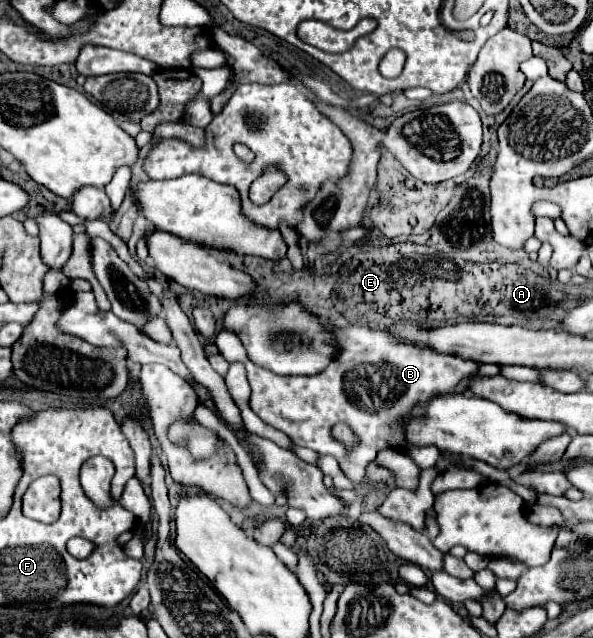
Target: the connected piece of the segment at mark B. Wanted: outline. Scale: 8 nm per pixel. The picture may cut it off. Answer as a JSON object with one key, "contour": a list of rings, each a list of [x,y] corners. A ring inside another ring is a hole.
{"contour":[[[350,325],[344,329],[340,329],[340,327],[332,327],[332,329],[338,337],[340,353],[338,353],[338,357],[334,357],[334,361],[328,365],[328,369],[324,373],[318,373],[314,377],[278,377],[278,375],[270,373],[268,369],[252,365],[252,361],[246,357],[246,351],[244,351],[238,335],[234,335],[232,331],[221,330],[215,339],[215,345],[219,349],[220,355],[228,363],[240,361],[246,367],[246,377],[252,387],[250,409],[264,423],[272,425],[278,431],[284,431],[292,439],[292,443],[296,443],[300,447],[308,447],[316,453],[334,455],[342,463],[342,471],[348,475],[350,481],[362,481],[366,461],[372,461],[372,457],[376,457],[378,449],[382,449],[382,447],[394,447],[394,449],[400,447],[400,451],[408,453],[422,469],[428,469],[430,465],[434,465],[440,453],[434,447],[428,447],[428,449],[408,447],[402,441],[402,421],[406,419],[408,411],[418,401],[438,395],[438,393],[446,393],[446,391],[454,389],[466,375],[478,371],[478,363],[472,359],[462,359],[460,355],[440,353],[432,347],[420,347],[420,345],[412,345],[406,341],[398,341],[386,329],[380,329],[380,327],[376,329],[376,327],[352,327]],[[338,423],[350,425],[350,429],[358,437],[358,445],[354,445],[350,451],[346,449],[346,445],[342,445],[340,441],[336,441],[332,437],[332,427]]]}

